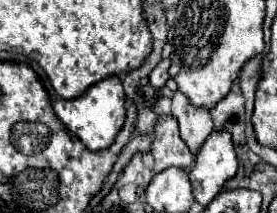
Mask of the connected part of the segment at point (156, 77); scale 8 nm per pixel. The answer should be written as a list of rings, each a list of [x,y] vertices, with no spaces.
[[[163,58],[163,60],[153,68],[153,72],[149,74],[149,82],[151,82],[153,88],[165,86],[165,82],[167,82],[167,78],[169,78],[167,70],[169,70],[169,58]]]

